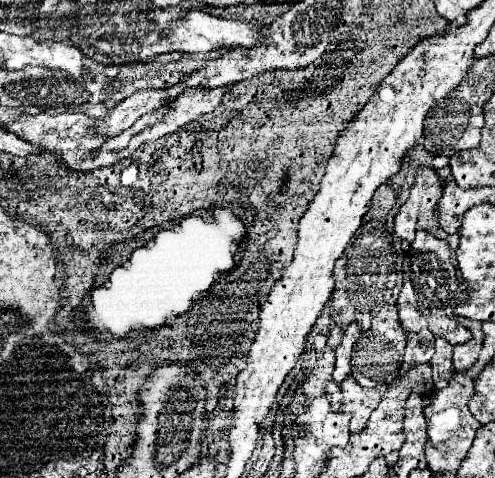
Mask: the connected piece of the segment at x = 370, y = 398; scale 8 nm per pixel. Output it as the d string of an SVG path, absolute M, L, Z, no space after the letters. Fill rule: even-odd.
M347 376L341 382L341 390L343 390L341 410L353 414L351 432L363 430L363 426L367 424L371 412L377 408L377 402L381 400L381 394L387 386L377 386L377 388L361 388L353 376ZM377 388L381 388L381 390L377 390Z

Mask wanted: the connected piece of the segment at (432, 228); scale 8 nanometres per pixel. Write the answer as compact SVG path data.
M419 166L415 182L411 186L411 194L395 216L395 234L407 242L413 242L415 230L425 226L425 230L429 230L429 232L437 234L437 238L441 238L441 226L439 226L439 218L437 218L437 202L439 202L441 194L443 194L443 182L437 178L437 172L431 166Z

